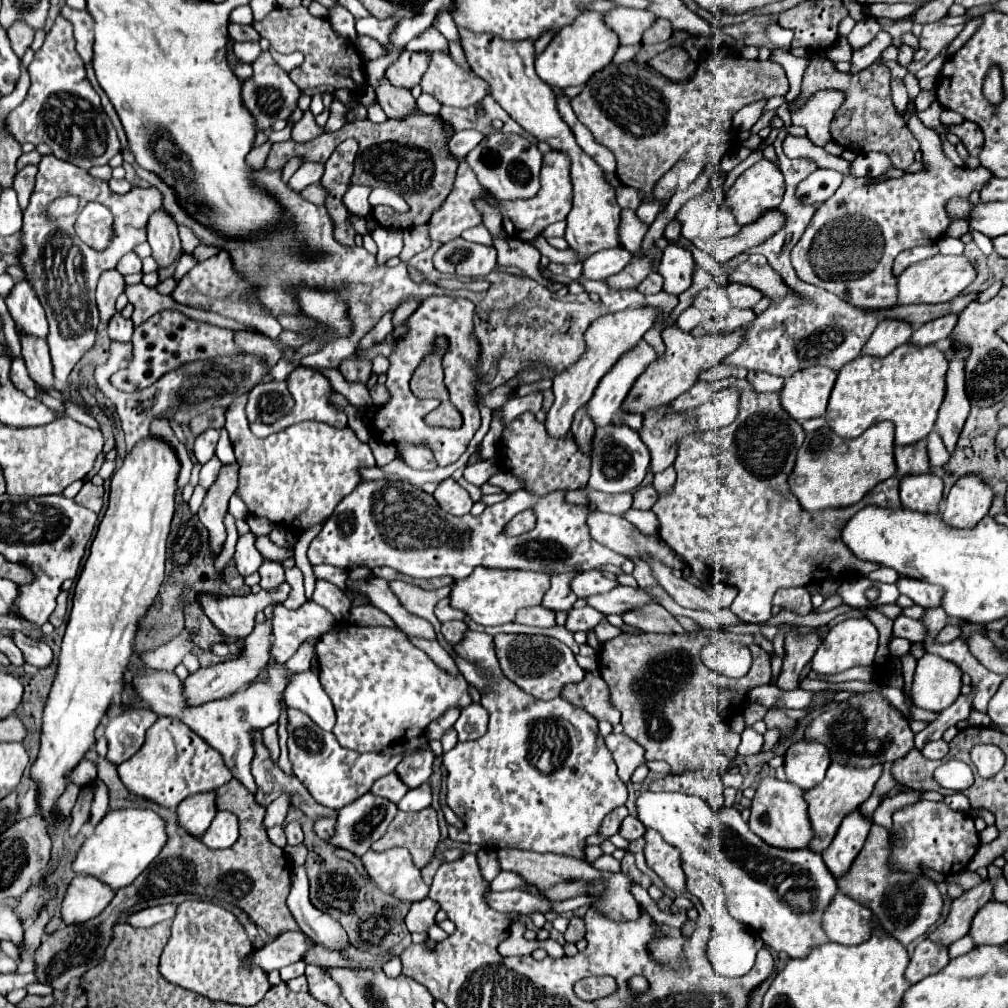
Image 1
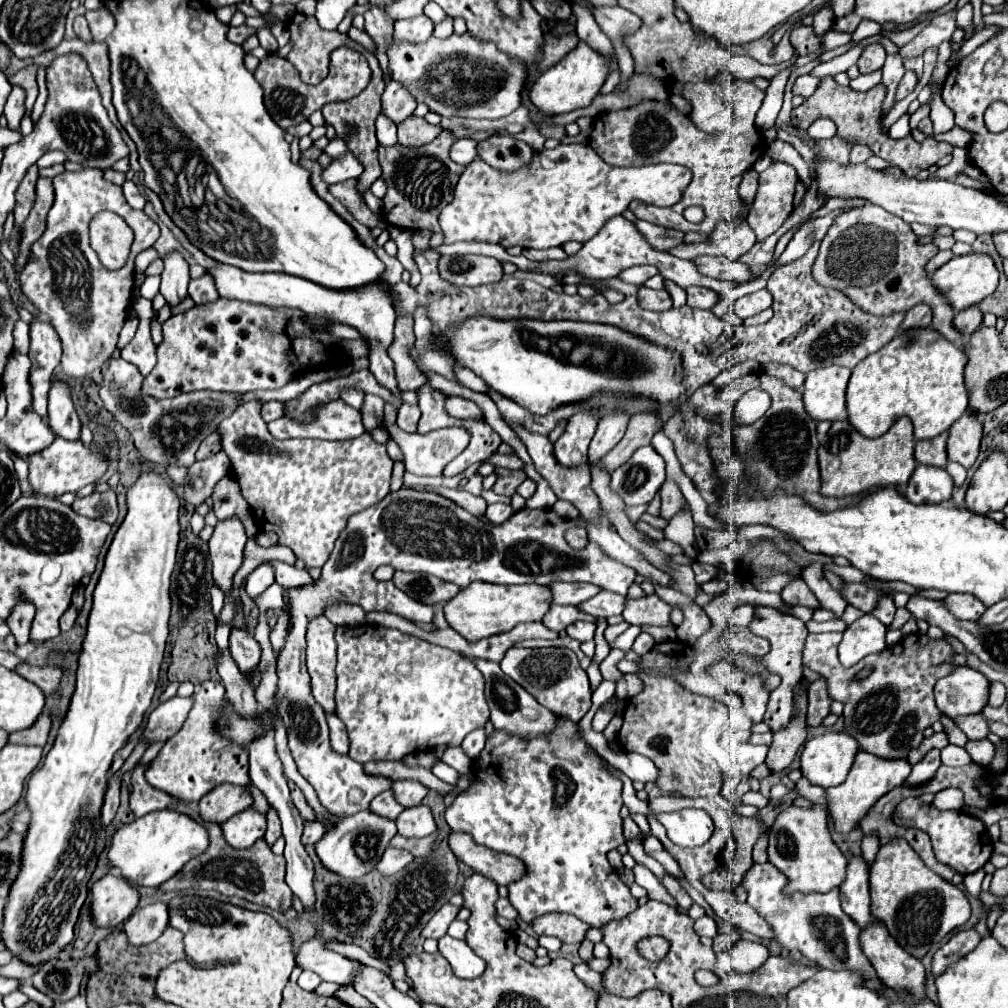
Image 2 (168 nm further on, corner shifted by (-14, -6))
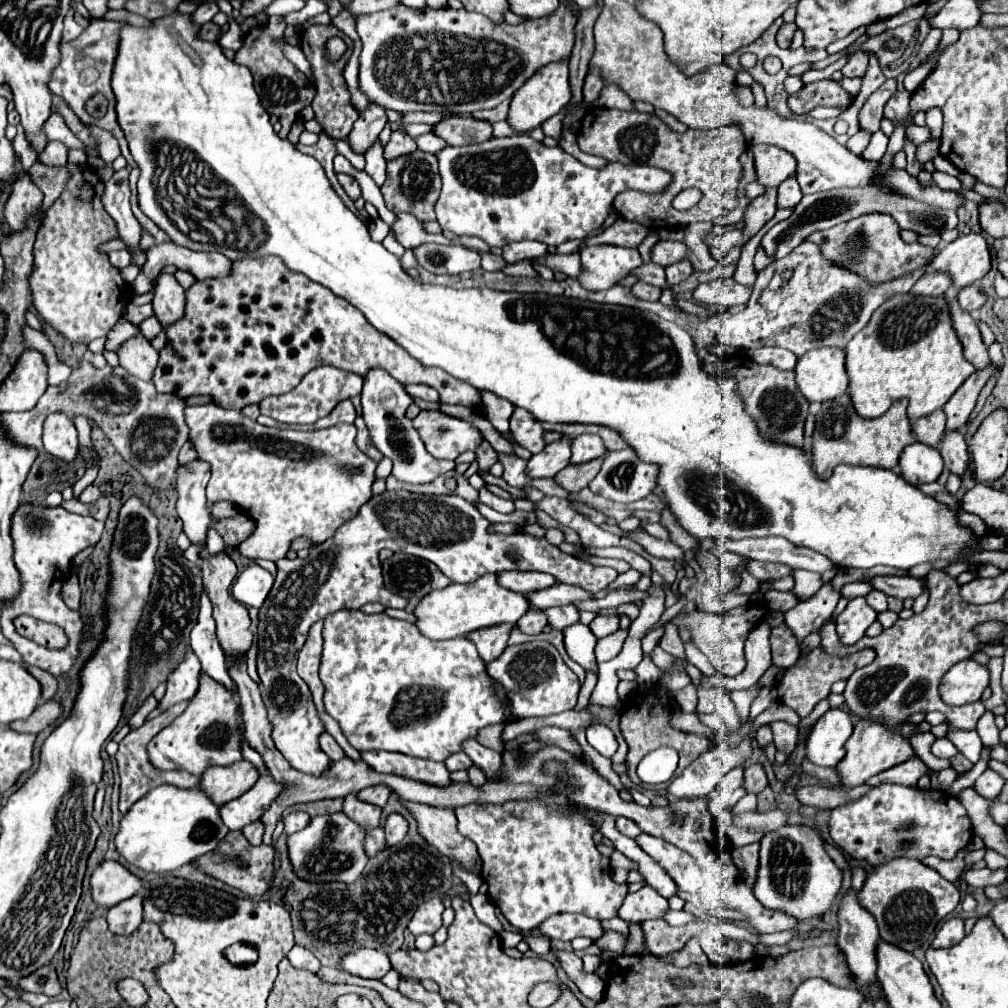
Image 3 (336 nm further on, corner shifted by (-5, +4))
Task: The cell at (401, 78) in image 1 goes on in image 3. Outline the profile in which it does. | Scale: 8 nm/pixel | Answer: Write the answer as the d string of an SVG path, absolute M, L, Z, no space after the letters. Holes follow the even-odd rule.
M369 105L367 113L363 113L355 121L355 125L349 133L351 151L357 153L357 155L365 155L365 151L377 141L377 137L383 131L385 123L387 123L385 111L379 109L379 105Z

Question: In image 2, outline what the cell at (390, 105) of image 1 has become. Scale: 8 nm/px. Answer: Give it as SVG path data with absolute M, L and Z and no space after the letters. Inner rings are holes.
M410 115L398 125L398 143L406 147L420 147L424 143L430 143L440 131L440 125L430 125L424 117Z

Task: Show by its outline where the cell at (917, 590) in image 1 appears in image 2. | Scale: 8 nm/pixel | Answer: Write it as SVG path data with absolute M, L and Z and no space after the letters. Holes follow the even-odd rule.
M952 593L948 595L944 601L944 607L948 611L952 611L952 615L956 619L968 619L968 621L976 621L986 607L974 597L974 595L964 595L964 593Z

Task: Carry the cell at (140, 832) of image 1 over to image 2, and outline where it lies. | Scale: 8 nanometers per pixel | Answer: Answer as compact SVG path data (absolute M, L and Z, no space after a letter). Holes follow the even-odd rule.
M162 809L122 825L112 835L108 861L112 867L118 867L120 875L132 885L158 887L160 883L176 875L176 871L180 871L180 867L188 859L200 855L206 847L208 847L208 833L200 823L192 821L182 813Z

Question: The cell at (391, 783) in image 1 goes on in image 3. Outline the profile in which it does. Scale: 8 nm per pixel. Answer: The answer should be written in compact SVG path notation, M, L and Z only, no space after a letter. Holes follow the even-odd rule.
M355 793L345 799L343 813L351 821L355 821L361 829L367 829L367 831L379 827L379 821L381 821L381 809L375 809L375 805L367 805L363 801L355 801Z

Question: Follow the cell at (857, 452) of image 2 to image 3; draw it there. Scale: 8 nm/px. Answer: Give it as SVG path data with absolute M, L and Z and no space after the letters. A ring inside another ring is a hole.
M843 393L835 399L823 401L817 413L815 431L813 431L813 469L817 477L831 477L833 469L841 463L845 465L869 465L893 469L899 463L901 451L915 443L915 435L907 417L907 399L895 401L889 411L877 419L863 419L853 409L849 393Z

